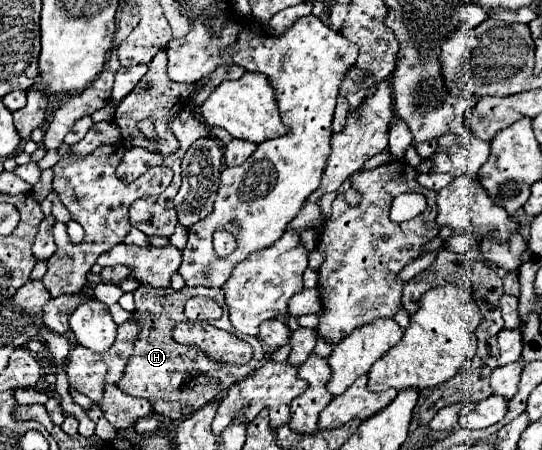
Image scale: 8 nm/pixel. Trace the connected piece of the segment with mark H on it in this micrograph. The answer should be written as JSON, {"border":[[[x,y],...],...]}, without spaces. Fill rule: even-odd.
{"border":[[[139,286],[133,296],[135,296],[135,316],[137,322],[141,324],[141,332],[135,338],[135,350],[129,358],[129,364],[121,376],[121,380],[117,382],[119,390],[135,396],[135,398],[145,398],[153,412],[171,418],[171,420],[183,420],[189,414],[193,414],[197,408],[201,408],[203,404],[207,404],[209,400],[215,398],[215,394],[211,392],[209,396],[203,394],[203,376],[199,376],[199,372],[181,372],[181,352],[195,352],[191,348],[185,348],[181,344],[177,344],[171,338],[171,330],[173,324],[183,322],[185,314],[183,314],[183,306],[189,298],[193,296],[207,296],[211,300],[215,300],[217,304],[223,306],[225,310],[225,298],[223,298],[223,290],[221,288],[181,288],[179,292],[175,292],[173,288],[153,288],[153,286]]]}

